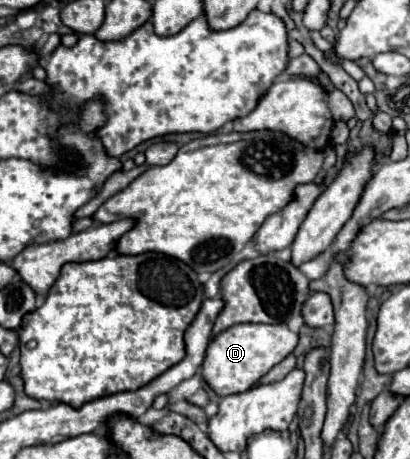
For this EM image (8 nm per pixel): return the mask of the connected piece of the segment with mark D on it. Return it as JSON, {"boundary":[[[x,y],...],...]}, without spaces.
{"boundary":[[[234,324],[210,340],[202,364],[202,376],[218,396],[246,392],[270,368],[282,362],[296,344],[298,334],[294,334],[286,324]]]}

